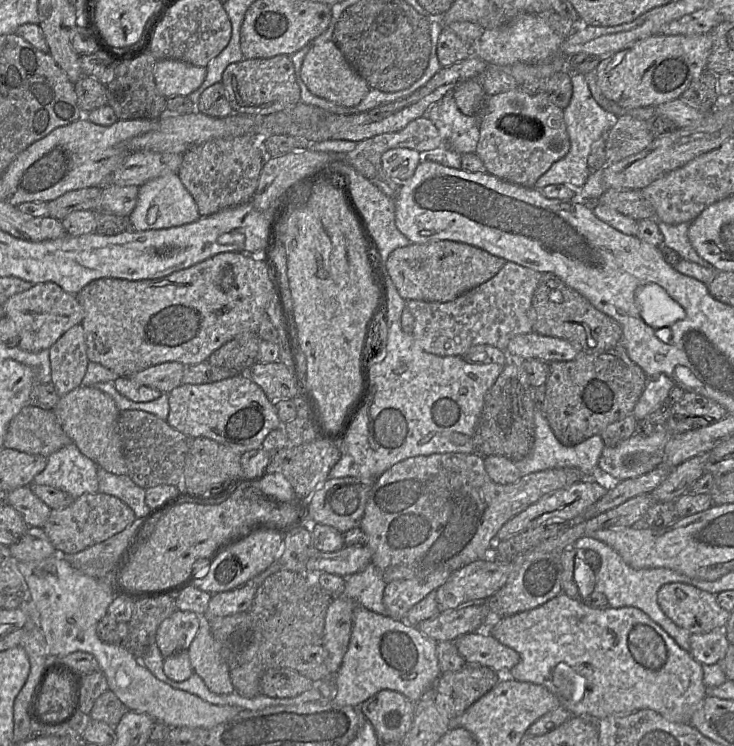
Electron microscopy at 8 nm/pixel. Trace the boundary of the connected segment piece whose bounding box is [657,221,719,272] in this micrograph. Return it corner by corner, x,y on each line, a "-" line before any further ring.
657,221
658,228
663,235
663,244
677,252
682,259
699,264
704,268
717,271
711,264
703,260
690,244
688,228
690,223
667,224

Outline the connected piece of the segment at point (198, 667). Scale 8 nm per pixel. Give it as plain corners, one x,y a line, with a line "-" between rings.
201,617
200,628
187,651
194,673
202,678
211,692
230,694
234,691
229,666
219,652
208,620

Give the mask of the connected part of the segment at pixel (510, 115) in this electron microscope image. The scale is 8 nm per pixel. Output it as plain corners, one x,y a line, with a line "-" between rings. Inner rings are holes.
520,87
495,94
492,96
488,96
486,98
485,104
480,111
479,117
479,141
476,148
475,153
481,158
483,161
486,172
496,176
497,178
517,184
524,187
533,187
536,181
558,160
562,159
570,148
569,138
566,130
566,124
564,121
563,110
556,106
549,95
546,92
536,92
536,93
527,93
523,91

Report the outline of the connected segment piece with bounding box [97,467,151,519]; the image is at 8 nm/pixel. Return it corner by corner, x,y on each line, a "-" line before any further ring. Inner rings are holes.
99,467
97,479
98,492
120,499
133,510
136,519
150,512
145,502
145,489
136,485
128,475
115,475

